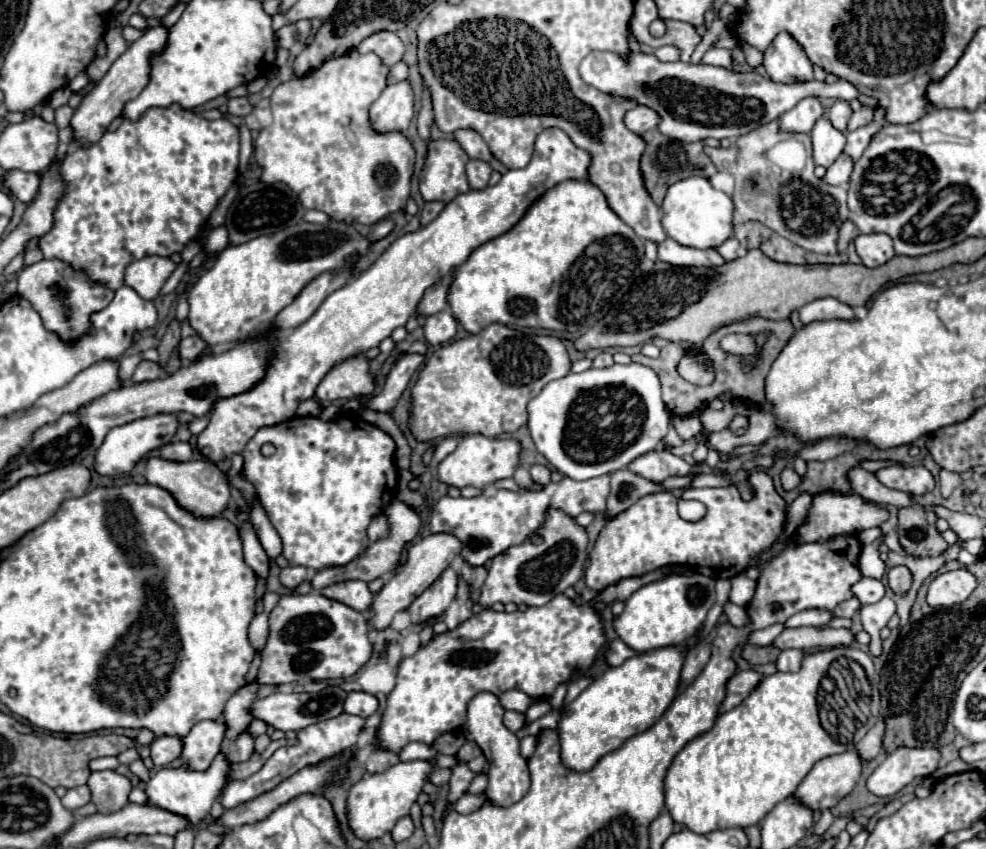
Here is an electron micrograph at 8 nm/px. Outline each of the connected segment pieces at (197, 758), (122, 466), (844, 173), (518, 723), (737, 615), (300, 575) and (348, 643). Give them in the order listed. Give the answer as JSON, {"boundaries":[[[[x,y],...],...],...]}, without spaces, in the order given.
{"boundaries":[[[[224,718],[202,720],[182,738],[184,762],[194,770],[206,770],[214,756],[220,752],[220,744],[226,736]]],[[[156,414],[156,416],[140,418],[130,424],[112,428],[94,456],[94,470],[100,476],[120,476],[120,474],[130,472],[148,452],[160,448],[162,444],[168,444],[172,440],[172,436],[176,434],[178,424],[180,422],[178,422],[176,414]]],[[[840,154],[838,160],[826,170],[822,182],[830,184],[830,186],[846,184],[850,180],[850,174],[852,174],[852,160],[846,154]]],[[[510,710],[504,712],[504,726],[506,726],[510,732],[518,732],[518,730],[522,728],[522,724],[524,724],[524,716],[522,716],[522,714],[510,712]]],[[[728,602],[728,604],[726,604],[726,608],[724,608],[724,614],[728,616],[728,622],[730,622],[730,624],[734,624],[736,628],[740,628],[740,626],[746,626],[746,624],[748,624],[748,616],[746,616],[746,610],[744,610],[742,606],[736,606],[736,604]]],[[[288,566],[288,568],[282,568],[282,572],[280,572],[280,582],[282,582],[288,590],[296,588],[296,586],[302,584],[306,578],[308,578],[308,570],[302,568],[302,566]]],[[[302,594],[302,596],[282,596],[274,610],[270,612],[270,630],[266,646],[262,648],[262,664],[258,670],[258,684],[304,684],[310,680],[338,680],[354,676],[372,656],[372,644],[368,640],[368,624],[362,612],[330,600],[322,594]]]]}

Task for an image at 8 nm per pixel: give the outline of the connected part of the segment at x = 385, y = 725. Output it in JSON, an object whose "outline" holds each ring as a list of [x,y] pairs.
{"outline":[[[658,568],[644,576],[620,580],[618,584],[610,584],[610,588],[604,588],[602,592],[596,594],[594,600],[584,604],[574,604],[574,600],[570,600],[566,594],[558,594],[554,596],[554,600],[550,600],[550,604],[544,604],[540,608],[528,608],[526,612],[516,610],[508,614],[484,608],[482,612],[462,622],[458,628],[448,630],[444,634],[434,634],[426,646],[420,646],[416,650],[414,656],[402,658],[402,662],[398,664],[396,686],[386,698],[386,710],[376,730],[376,746],[400,754],[400,750],[410,742],[432,744],[444,732],[462,732],[468,702],[480,692],[500,696],[502,692],[516,688],[526,692],[528,696],[550,696],[556,690],[556,686],[568,682],[576,672],[586,672],[594,664],[600,650],[606,646],[604,622],[600,612],[596,610],[596,604],[604,602],[612,606],[614,600],[626,602],[638,588],[654,580],[662,580],[666,574],[668,568]]]}

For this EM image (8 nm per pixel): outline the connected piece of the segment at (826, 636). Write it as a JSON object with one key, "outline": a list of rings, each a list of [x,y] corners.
{"outline":[[[784,628],[774,640],[774,648],[798,648],[798,650],[810,650],[810,648],[834,648],[834,646],[848,646],[854,642],[854,636],[846,628]]]}

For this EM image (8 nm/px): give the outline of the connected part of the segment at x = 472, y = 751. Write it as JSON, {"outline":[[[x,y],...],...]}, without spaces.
{"outline":[[[466,742],[460,750],[458,750],[458,760],[462,760],[462,762],[470,762],[472,758],[476,758],[480,754],[480,748],[478,746],[474,746],[474,742]]]}

